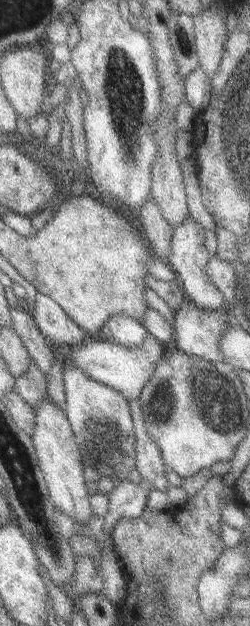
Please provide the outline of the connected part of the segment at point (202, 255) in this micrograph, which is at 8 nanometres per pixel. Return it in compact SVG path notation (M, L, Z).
M187 217L181 224L172 228L170 238L170 253L168 266L175 273L175 280L182 289L185 298L201 310L222 311L228 308L223 295L215 288L215 285L207 276L206 262L211 258L204 247L204 230Z

